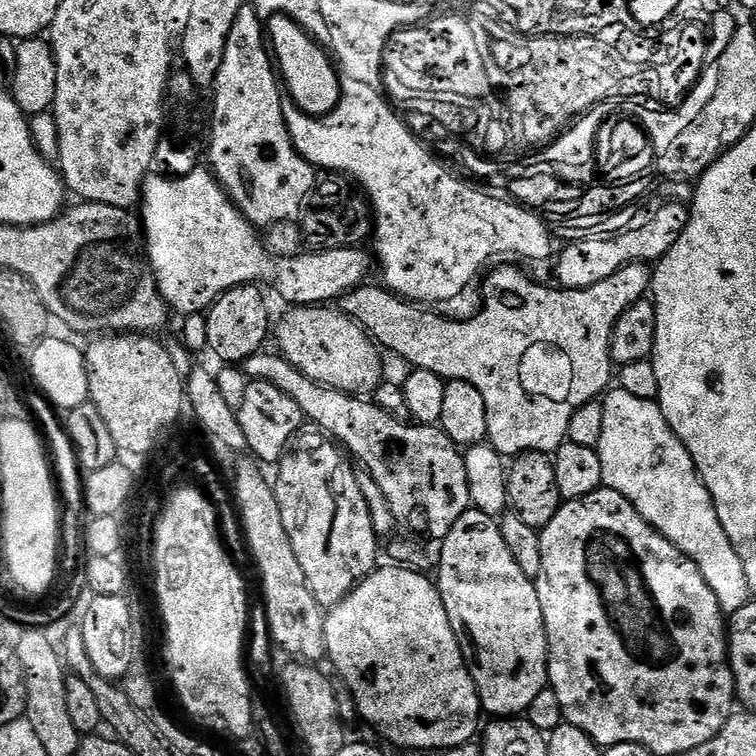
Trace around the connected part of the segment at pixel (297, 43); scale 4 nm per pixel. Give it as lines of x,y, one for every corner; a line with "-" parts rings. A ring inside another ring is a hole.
286,15
269,17
266,22
266,30
275,63
277,64
286,90
292,96
293,103
299,105
299,107
310,116
324,116
326,113
332,112
333,109
340,104
342,80
329,53
326,50
325,53
320,48
322,46
312,39
300,24
294,23
294,21

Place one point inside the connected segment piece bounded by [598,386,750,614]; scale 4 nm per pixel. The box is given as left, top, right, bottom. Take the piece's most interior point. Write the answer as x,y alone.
642,459

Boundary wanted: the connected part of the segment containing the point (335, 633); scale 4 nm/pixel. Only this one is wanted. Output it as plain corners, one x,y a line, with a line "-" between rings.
391,566
392,568
377,567
363,580
357,588
353,590
342,602
335,604
327,613
324,625
326,626
326,644
328,650
327,659
332,659
332,664
336,667
338,675
344,679
346,687
352,691
352,700
356,703
356,708
360,711
360,716
372,728
377,728
386,739
392,744
397,744
400,748
413,748
416,752
428,752
435,754
443,748
461,748
463,744
469,743
472,736
481,731
480,716
480,695
476,689
474,678
468,669
468,663
464,660
464,655
460,649
458,638
450,626
450,618
446,618
446,606
442,606
440,592
436,589
435,583
431,579
424,577
423,571
411,566

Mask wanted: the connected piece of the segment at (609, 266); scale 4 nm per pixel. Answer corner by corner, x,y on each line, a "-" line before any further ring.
664,202
656,213
649,215
644,225
630,226
625,232
617,231
613,235
592,237
589,240
573,240
563,245
554,260
554,280
559,287
570,290
586,290
627,264
647,264
662,259
678,242
682,230
688,225
689,205

